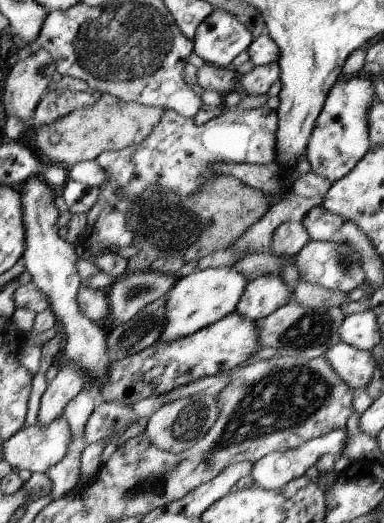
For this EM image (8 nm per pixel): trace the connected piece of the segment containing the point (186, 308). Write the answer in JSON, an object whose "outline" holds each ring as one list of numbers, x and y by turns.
{"outline":[[234,266,204,268,177,279,166,298,160,342,172,342,176,338,184,338,233,313,247,282,248,280]]}

